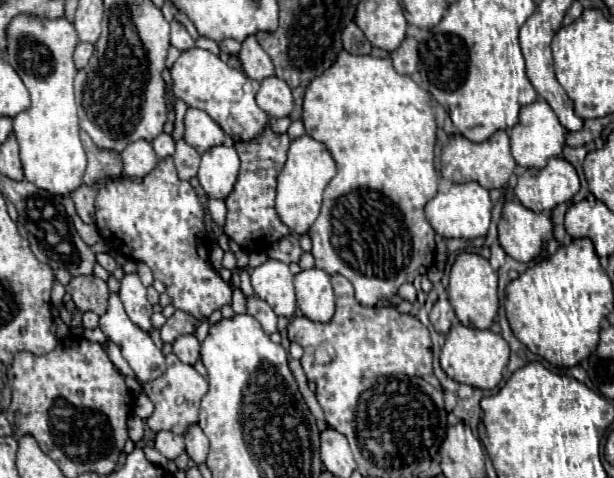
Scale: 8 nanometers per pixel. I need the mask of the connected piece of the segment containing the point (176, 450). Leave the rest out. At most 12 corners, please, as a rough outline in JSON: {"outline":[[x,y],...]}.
{"outline":[[170,431],[156,433],[156,449],[166,459],[184,451],[184,439]]}

